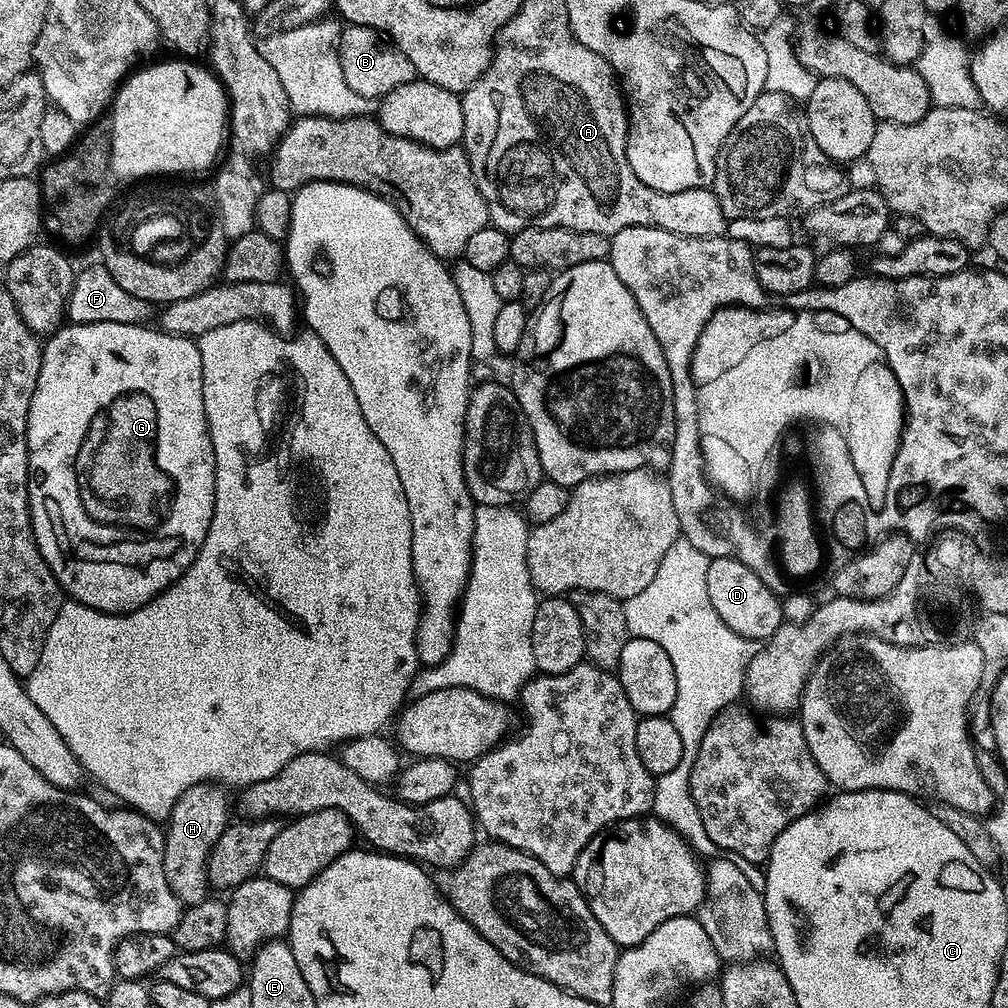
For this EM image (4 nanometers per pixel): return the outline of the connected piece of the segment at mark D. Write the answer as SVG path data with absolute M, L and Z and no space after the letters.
M711 558L706 570L706 594L710 594L710 606L714 606L714 614L722 618L722 622L734 634L753 642L767 642L780 629L782 623L781 597L772 592L750 570L750 566L742 566L742 562L730 558Z

